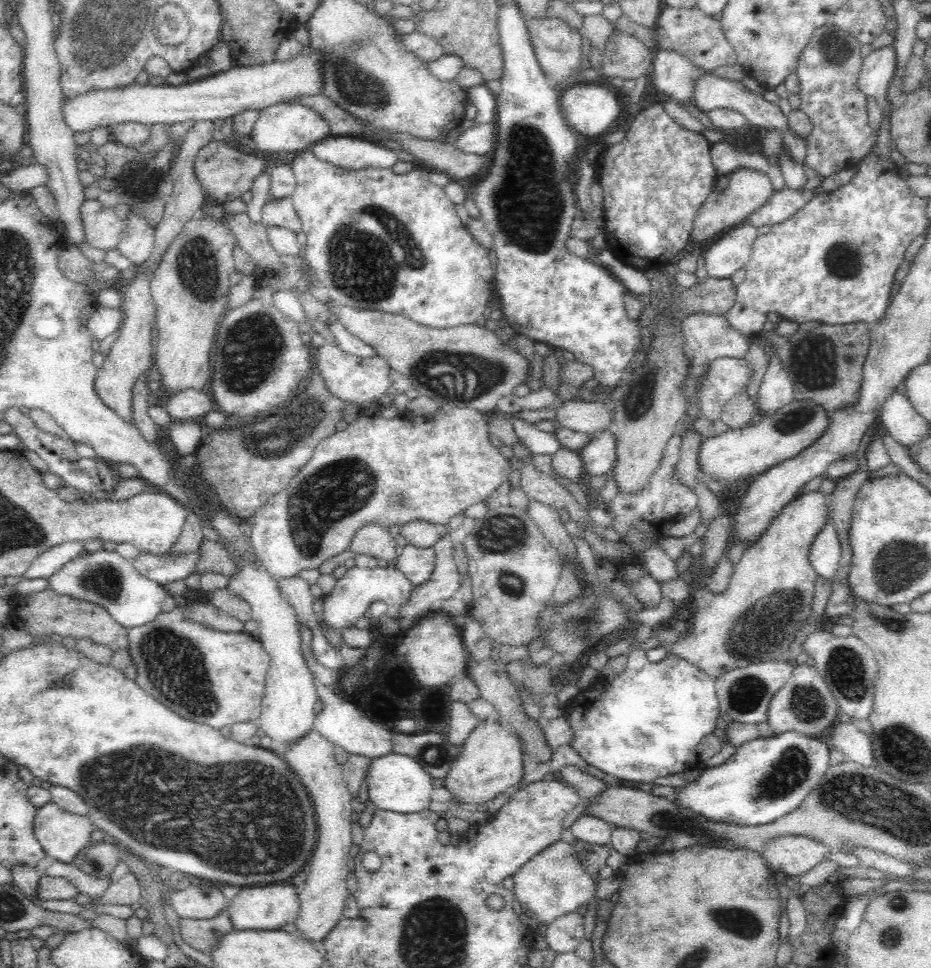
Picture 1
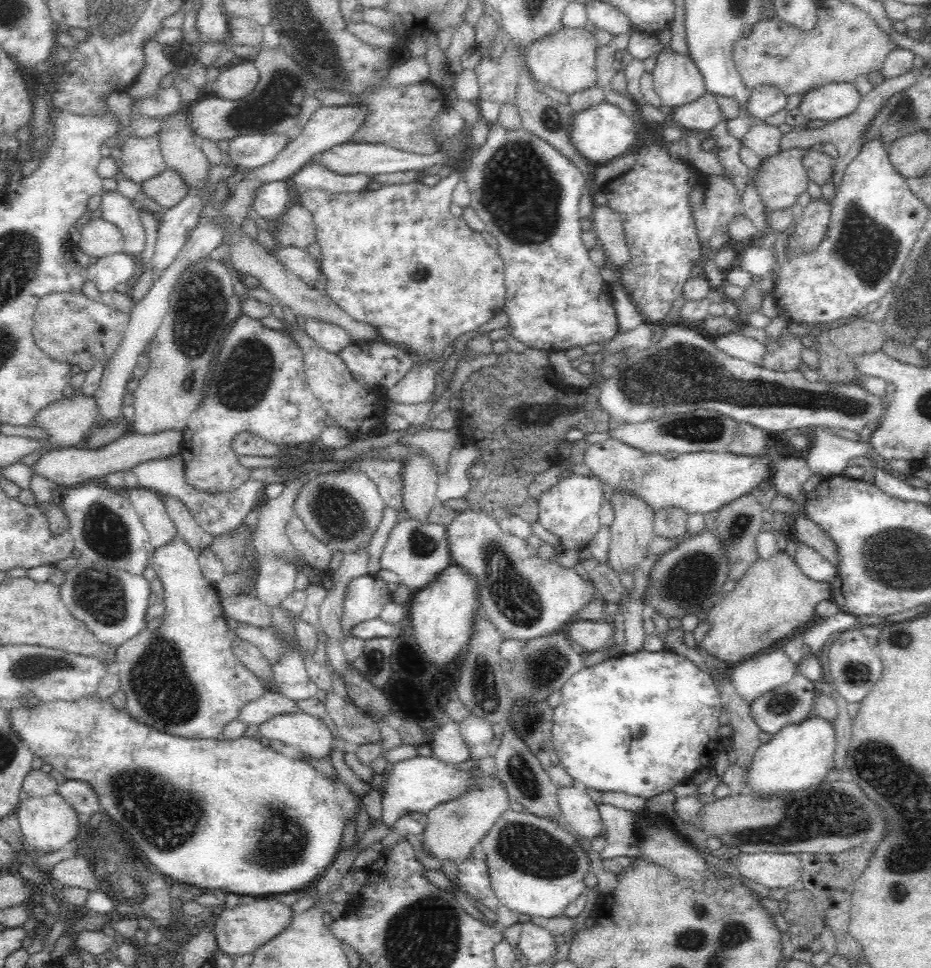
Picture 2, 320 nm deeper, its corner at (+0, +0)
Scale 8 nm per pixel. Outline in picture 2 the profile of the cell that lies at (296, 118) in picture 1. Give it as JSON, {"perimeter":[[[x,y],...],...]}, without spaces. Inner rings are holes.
{"perimeter":[[[239,134],[230,140],[227,155],[238,167],[253,169],[270,162],[286,146],[286,135]]]}

